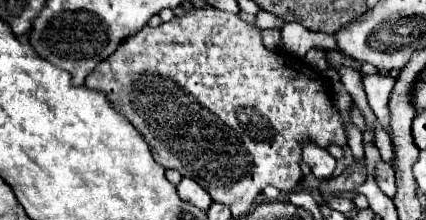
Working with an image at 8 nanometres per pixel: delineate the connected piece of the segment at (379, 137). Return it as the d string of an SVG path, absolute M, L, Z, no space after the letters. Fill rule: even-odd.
M374 121L374 143L376 143L376 147L378 147L382 159L384 159L386 163L392 163L392 159L394 159L392 139L390 139L390 135L386 133L386 129L384 129L378 121Z

